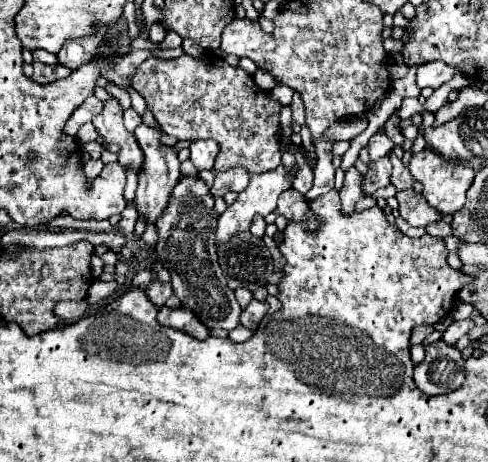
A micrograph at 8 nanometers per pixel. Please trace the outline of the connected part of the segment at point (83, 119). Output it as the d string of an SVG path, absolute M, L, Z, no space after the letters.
M89 97L87 101L83 101L83 105L79 109L75 109L75 113L69 117L67 125L65 125L65 133L67 135L77 135L79 127L89 123L95 115L99 115L103 111L103 101L99 101L97 97Z

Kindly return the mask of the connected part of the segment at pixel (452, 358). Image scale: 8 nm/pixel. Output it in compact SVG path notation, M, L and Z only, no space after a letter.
M437 341L437 343L429 343L425 345L425 359L423 363L415 365L415 385L427 393L427 395L445 395L451 393L455 389L459 389L459 385L463 383L463 357L461 351L455 345L447 345L445 341Z

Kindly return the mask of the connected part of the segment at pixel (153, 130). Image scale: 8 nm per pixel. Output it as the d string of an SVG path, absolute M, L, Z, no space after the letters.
M141 123L135 131L135 137L147 157L147 161L143 161L143 173L139 175L139 187L137 187L137 195L135 195L135 207L139 217L145 217L147 223L155 223L161 215L163 209L169 203L169 195L171 195L171 185L175 185L175 181L181 177L179 173L179 159L177 153L173 151L173 147L165 147L159 143L159 129L157 127L149 127L145 123Z

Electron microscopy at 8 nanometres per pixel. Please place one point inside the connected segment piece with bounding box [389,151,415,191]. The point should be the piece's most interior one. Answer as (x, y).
(401, 178)

